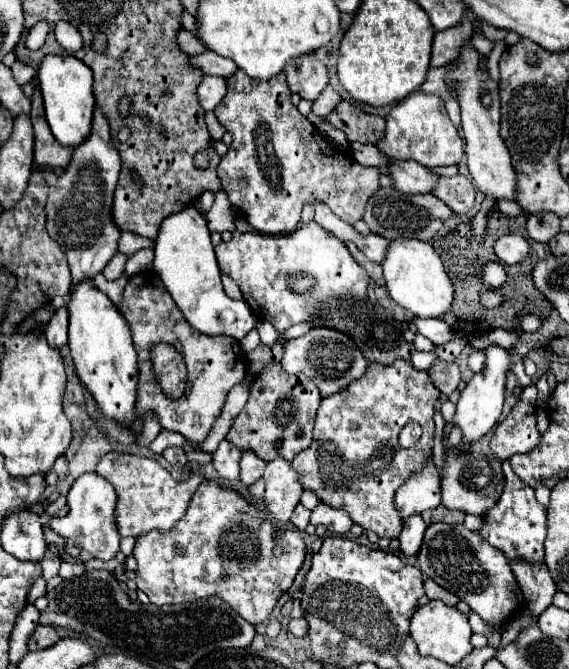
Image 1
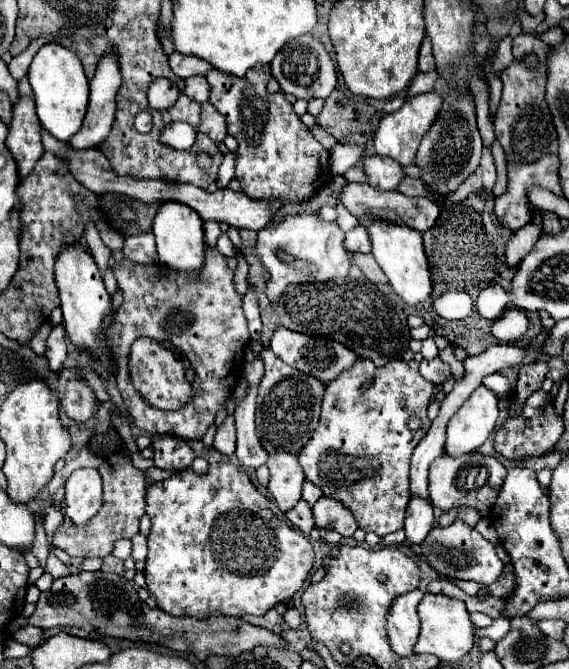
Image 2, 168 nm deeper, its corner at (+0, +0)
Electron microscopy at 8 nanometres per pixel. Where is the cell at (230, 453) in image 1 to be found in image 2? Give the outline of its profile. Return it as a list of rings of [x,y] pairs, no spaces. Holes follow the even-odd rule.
[[[227,416],[219,426],[213,440],[213,446],[221,454],[233,454],[235,452],[235,418]]]

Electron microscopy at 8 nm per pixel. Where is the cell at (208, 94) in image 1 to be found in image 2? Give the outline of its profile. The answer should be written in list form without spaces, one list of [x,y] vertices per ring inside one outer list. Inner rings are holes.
[[[193,76],[185,80],[185,94],[197,102],[205,102],[209,100],[209,84],[205,80],[205,76]]]

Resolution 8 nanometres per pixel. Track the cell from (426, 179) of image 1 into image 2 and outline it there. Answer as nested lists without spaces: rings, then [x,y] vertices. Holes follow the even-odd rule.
[[[365,156],[363,170],[367,176],[367,184],[377,190],[395,190],[403,180],[403,168],[395,160],[385,160],[385,156]]]

